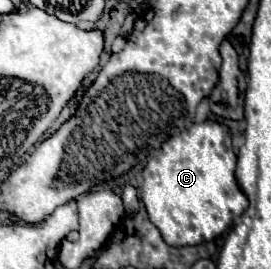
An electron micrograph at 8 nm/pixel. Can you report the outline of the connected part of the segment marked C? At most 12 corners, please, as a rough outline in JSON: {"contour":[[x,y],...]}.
{"contour":[[229,127],[173,135],[141,201],[167,245],[213,241],[243,215]]}

